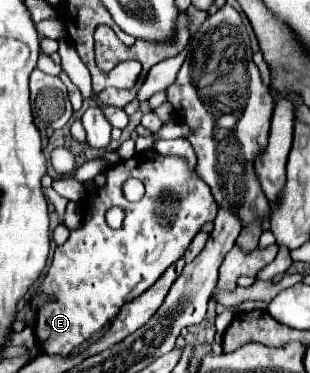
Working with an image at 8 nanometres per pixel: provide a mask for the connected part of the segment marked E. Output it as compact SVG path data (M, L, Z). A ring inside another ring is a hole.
M151 148L145 152L137 152L133 158L111 166L109 170L105 170L105 174L107 184L89 194L89 198L93 200L93 216L85 220L79 226L79 230L73 230L63 246L57 246L51 268L39 288L39 292L55 296L53 302L39 310L35 320L37 344L45 354L69 356L71 350L89 340L91 334L99 332L105 324L113 322L113 318L119 314L125 302L145 292L171 264L183 258L187 246L201 230L201 224L213 222L217 216L217 204L211 196L209 186L195 174L193 168L189 168L189 164L185 164L185 160L181 160L181 156L161 156L157 150ZM127 178L137 178L145 184L147 192L139 202L129 202L123 196L121 186ZM115 206L125 212L125 220L119 230L109 228L105 222L105 212Z

